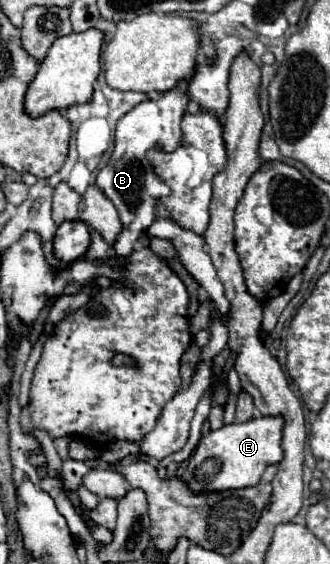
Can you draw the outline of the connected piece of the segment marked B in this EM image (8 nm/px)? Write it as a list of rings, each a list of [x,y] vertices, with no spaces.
[[[174,87],[166,93],[160,93],[156,101],[148,99],[136,105],[116,125],[112,157],[96,177],[96,187],[114,203],[124,223],[124,231],[120,233],[114,245],[114,255],[126,257],[132,253],[134,241],[140,237],[142,231],[146,231],[154,223],[154,207],[158,205],[158,199],[170,193],[170,189],[156,177],[156,173],[148,165],[146,151],[148,149],[172,151],[176,149],[176,145],[180,145],[180,121],[188,103],[190,103],[188,89]]]

